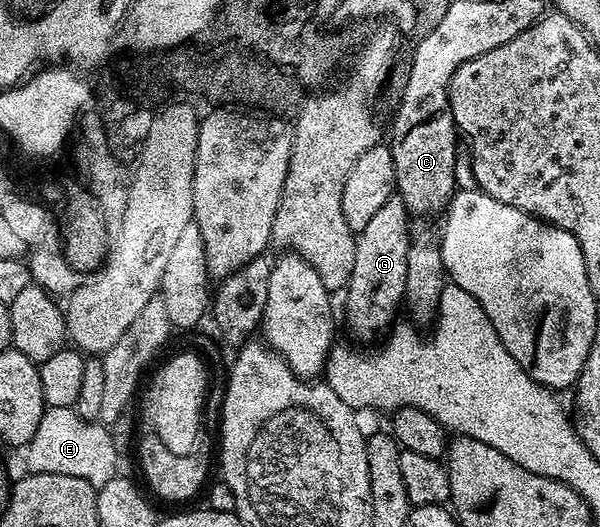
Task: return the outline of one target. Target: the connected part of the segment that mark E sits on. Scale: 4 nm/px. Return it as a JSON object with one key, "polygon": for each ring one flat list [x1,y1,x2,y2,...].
{"polygon":[[46,407,35,436,24,449,24,469,30,474,50,472,56,475,79,476,81,480,86,480,100,489,119,472,117,446,110,434,110,429,100,423,83,421,74,407]]}

